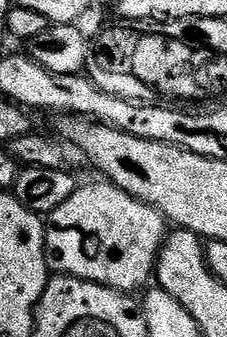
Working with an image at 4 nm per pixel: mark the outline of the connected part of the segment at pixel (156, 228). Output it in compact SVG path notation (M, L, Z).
M82 183L75 194L63 202L63 206L48 213L45 224L45 263L48 264L50 273L90 280L117 292L133 294L136 293L136 288L144 289L154 279L157 256L167 239L167 221L157 209L135 199L117 185L100 183Z

